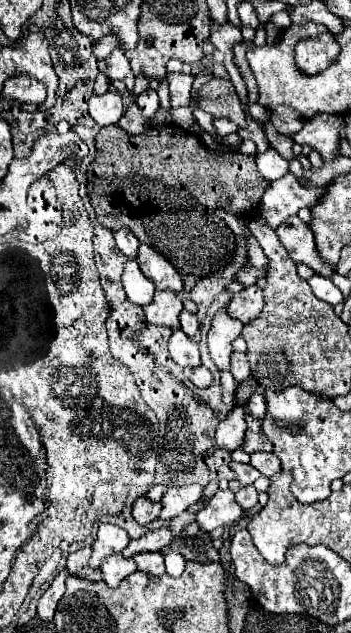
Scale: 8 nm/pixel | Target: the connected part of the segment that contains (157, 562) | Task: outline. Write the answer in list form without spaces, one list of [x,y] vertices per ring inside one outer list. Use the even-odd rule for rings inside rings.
[[[138,553],[132,557],[138,571],[150,575],[164,575],[164,555],[162,553]]]

